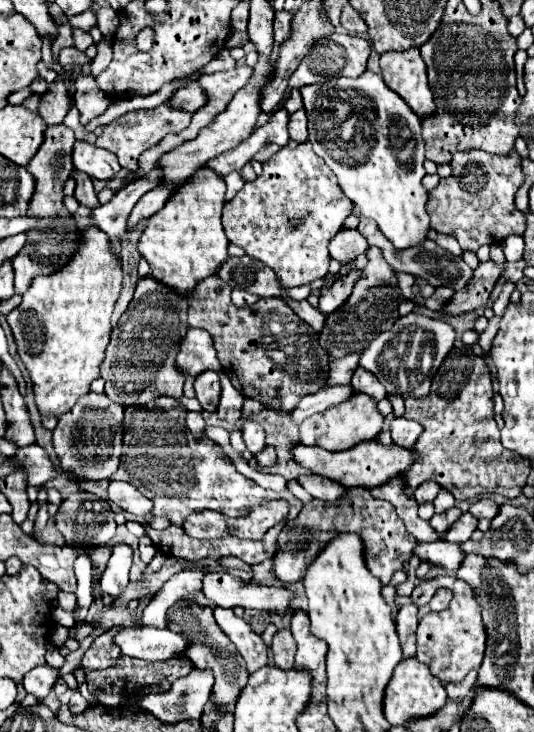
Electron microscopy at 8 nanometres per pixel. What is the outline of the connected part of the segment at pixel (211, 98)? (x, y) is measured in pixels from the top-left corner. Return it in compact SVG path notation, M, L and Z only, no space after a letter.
M237 66L237 68L227 70L227 72L203 74L197 80L199 86L207 92L207 104L193 114L189 128L183 132L185 142L193 140L199 134L201 128L211 124L211 120L219 112L223 112L223 108L231 102L235 92L239 88L243 88L243 84L247 84L247 80L251 78L251 72L253 72L253 68L249 68L249 66Z

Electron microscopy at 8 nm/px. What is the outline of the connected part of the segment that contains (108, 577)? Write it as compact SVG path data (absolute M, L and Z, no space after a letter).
M115 544L113 554L107 562L107 568L101 574L99 590L101 594L109 594L113 598L119 598L129 584L129 568L131 568L133 550L127 544Z

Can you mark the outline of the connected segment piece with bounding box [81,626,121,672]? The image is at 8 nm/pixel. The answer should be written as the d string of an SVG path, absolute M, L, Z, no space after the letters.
M119 626L107 630L105 634L101 634L93 640L93 644L83 654L83 660L81 660L83 670L89 672L89 670L99 670L99 668L107 668L107 666L115 664L117 656L121 654L121 650L113 644L113 636L117 634L117 630L119 630Z

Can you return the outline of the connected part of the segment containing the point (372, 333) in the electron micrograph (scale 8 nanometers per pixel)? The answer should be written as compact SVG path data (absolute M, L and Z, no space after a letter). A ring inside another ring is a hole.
M375 246L369 248L367 256L369 256L369 264L363 268L363 274L357 280L357 284L353 288L353 294L347 298L343 308L329 314L327 318L323 316L323 312L313 308L307 300L296 301L285 298L290 308L293 308L293 312L301 320L305 320L315 332L319 332L323 328L319 332L319 344L327 350L329 358L343 358L351 352L363 352L371 344L371 340L375 340L381 332L391 330L391 326L399 318L397 308L399 308L399 302L401 302L401 292L399 292L393 268L385 262L385 258L381 256L381 250L375 248ZM373 296L377 296L377 298L373 298ZM323 322L325 322L325 326L323 326ZM371 324L381 324L381 328L371 328Z

